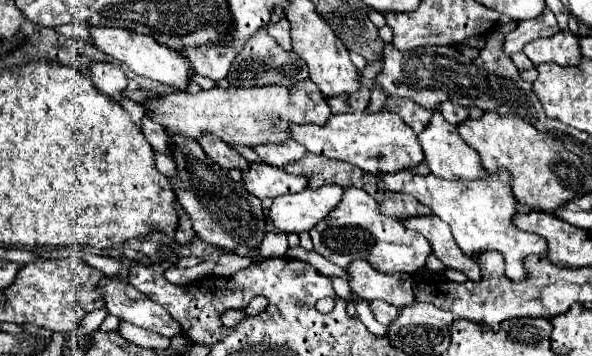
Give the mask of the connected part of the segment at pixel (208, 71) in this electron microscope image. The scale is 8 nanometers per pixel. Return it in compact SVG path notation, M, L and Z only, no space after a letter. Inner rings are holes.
M206 46L206 48L186 48L180 50L196 68L200 76L206 76L214 82L220 82L226 78L228 68L232 60L236 58L236 48L232 46Z

